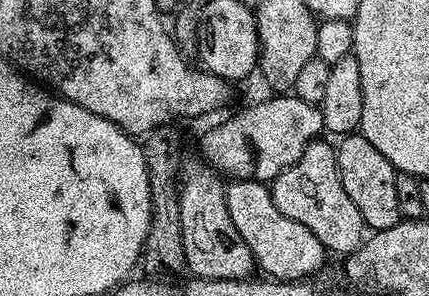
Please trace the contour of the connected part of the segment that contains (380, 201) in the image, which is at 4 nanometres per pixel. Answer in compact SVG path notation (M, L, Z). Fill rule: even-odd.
M348 134L341 144L335 145L338 174L342 178L342 187L350 194L350 202L358 206L358 214L362 214L365 225L369 229L381 232L394 226L402 219L399 212L397 187L395 185L396 168L376 147L359 134Z

